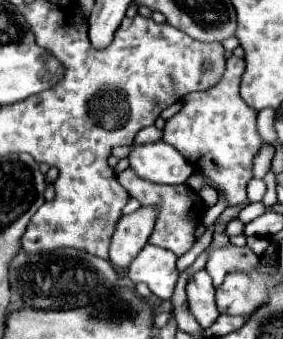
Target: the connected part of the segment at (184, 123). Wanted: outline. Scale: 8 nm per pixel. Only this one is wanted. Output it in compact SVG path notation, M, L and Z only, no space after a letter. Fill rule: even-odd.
M230 56L226 60L226 72L222 76L222 80L206 92L194 92L188 98L184 98L182 110L176 116L172 116L170 120L166 120L166 128L164 128L164 142L174 146L192 166L204 170L204 174L224 190L230 206L246 202L246 184L252 178L252 158L264 144L256 132L256 114L258 112L248 108L248 104L244 104L244 100L240 98L240 92L238 92L242 72L244 72L244 60Z

